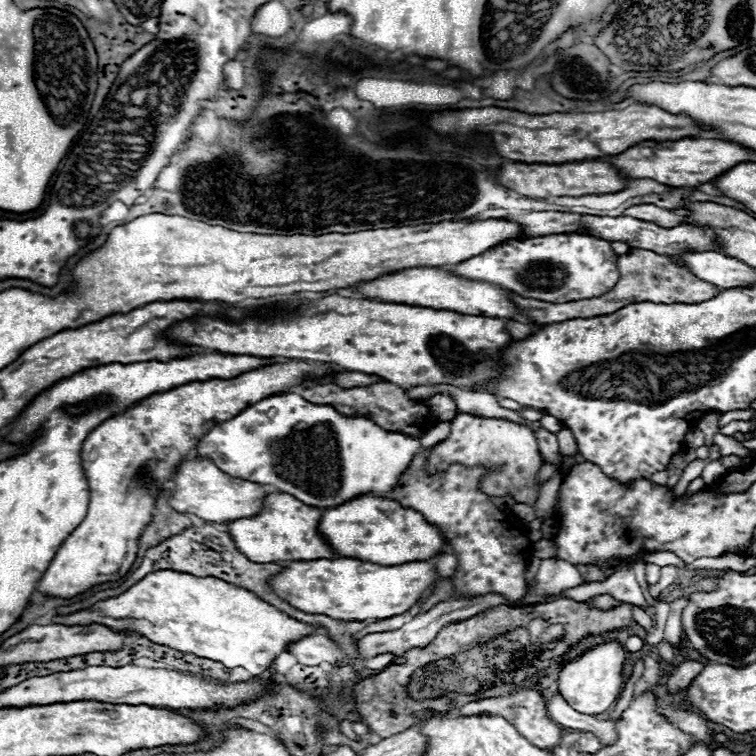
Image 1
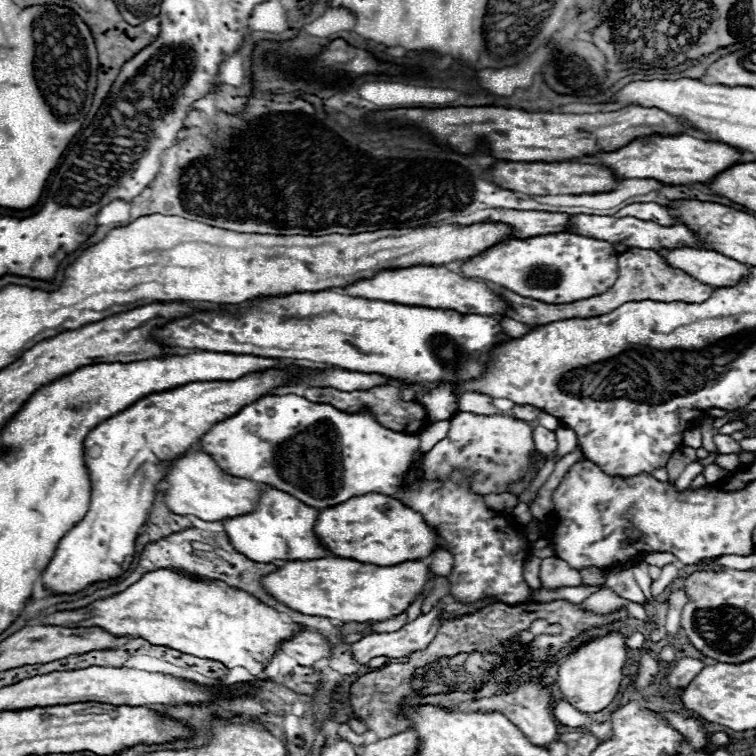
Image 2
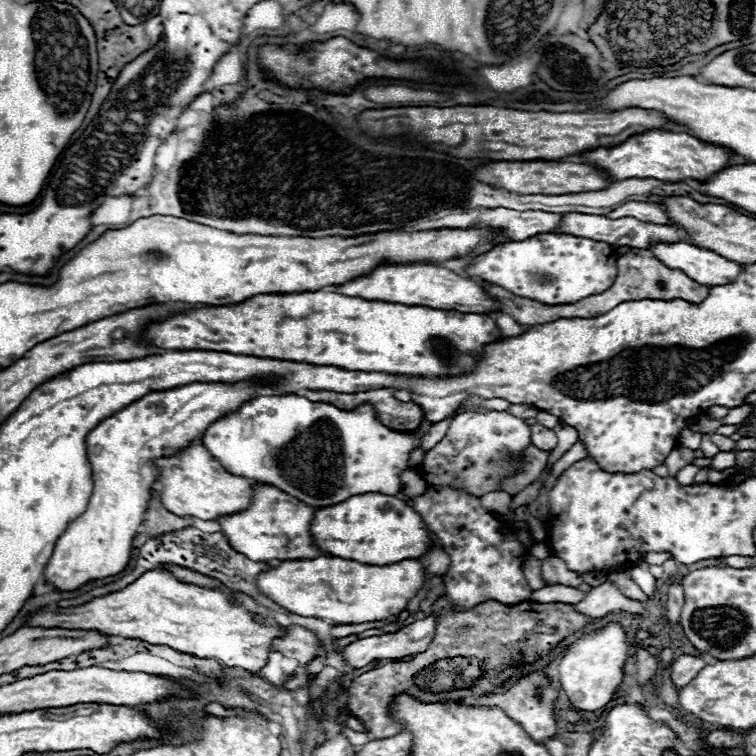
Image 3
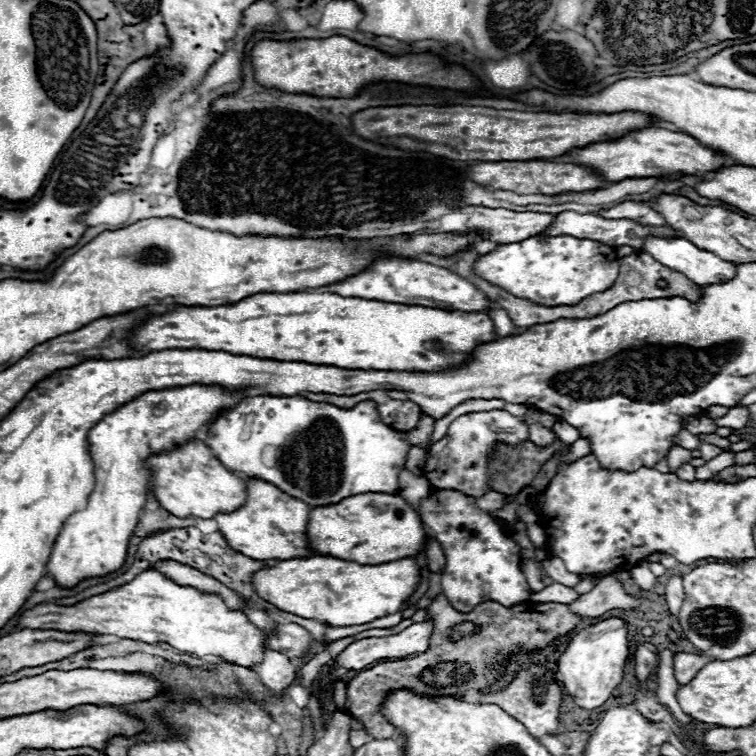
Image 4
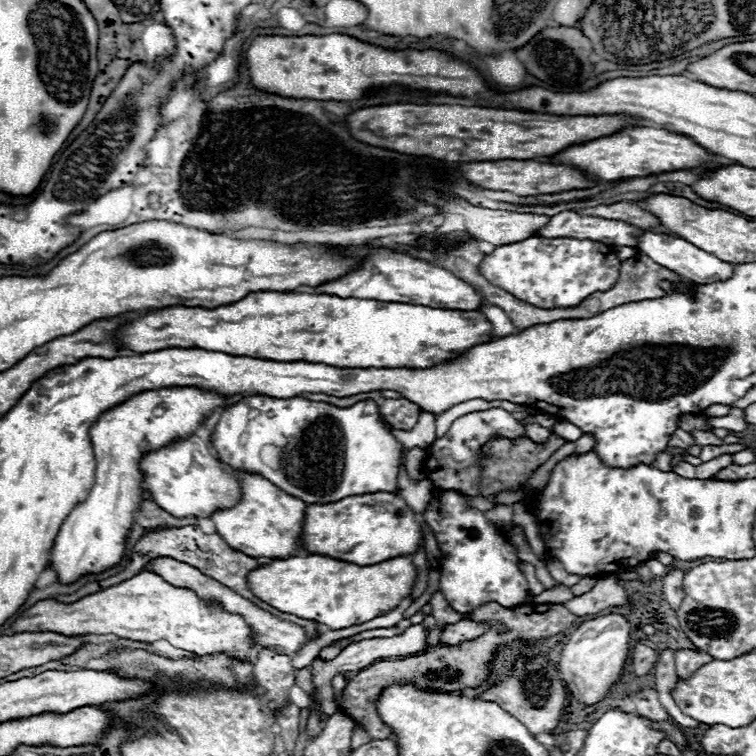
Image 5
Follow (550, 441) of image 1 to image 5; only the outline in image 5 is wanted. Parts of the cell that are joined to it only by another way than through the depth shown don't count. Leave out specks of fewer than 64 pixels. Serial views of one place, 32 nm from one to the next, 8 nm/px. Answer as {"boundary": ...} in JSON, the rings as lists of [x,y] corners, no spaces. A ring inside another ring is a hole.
{"boundary":[[[536,422],[524,424],[524,430],[526,430],[526,436],[532,438],[534,442],[546,442],[548,436],[550,436],[550,430],[544,428],[544,426],[540,426],[540,424],[536,424]]]}

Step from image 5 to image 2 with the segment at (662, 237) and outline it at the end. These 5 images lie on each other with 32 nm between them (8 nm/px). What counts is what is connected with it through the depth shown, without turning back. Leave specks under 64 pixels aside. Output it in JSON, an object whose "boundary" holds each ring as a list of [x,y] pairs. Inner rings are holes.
{"boundary":[[[680,246],[674,250],[658,250],[658,256],[662,256],[670,266],[680,268],[698,282],[710,286],[732,286],[732,282],[738,282],[744,274],[748,274],[744,264],[714,250]]]}

